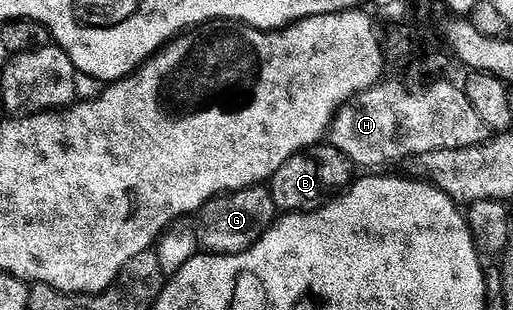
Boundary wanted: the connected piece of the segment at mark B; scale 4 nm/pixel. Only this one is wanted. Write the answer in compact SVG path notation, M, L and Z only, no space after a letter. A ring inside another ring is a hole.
M315 146L305 152L298 152L276 174L271 176L268 187L272 202L282 214L305 214L325 208L332 200L337 200L352 183L352 165L348 157L340 154L333 146Z

